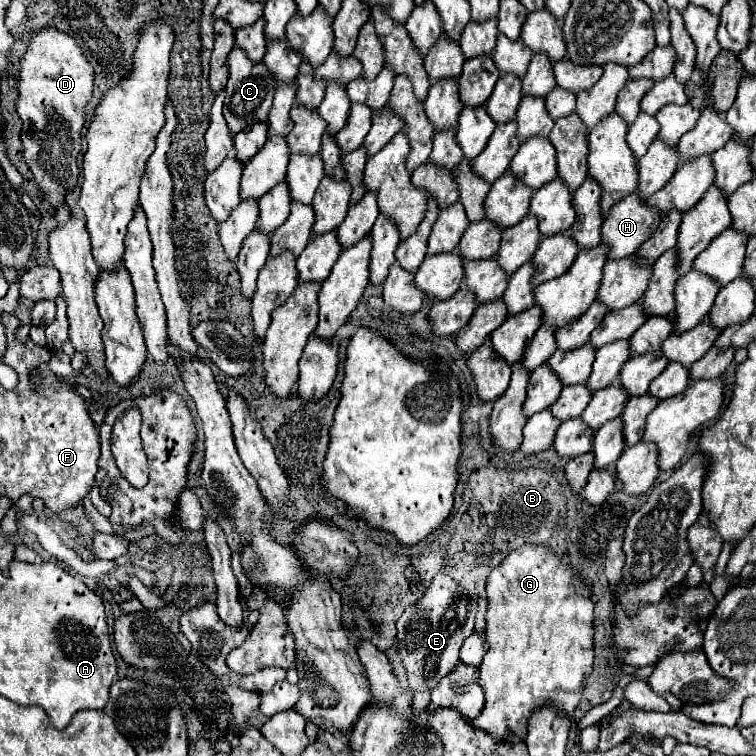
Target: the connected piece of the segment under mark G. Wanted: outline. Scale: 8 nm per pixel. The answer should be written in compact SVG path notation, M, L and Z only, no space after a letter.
M531 544L531 546L521 546L517 550L513 550L497 568L493 568L493 572L487 578L487 628L485 628L485 642L487 642L487 654L483 656L483 662L479 666L479 686L485 690L485 706L481 710L481 714L471 722L473 728L483 730L485 734L489 734L491 738L495 738L497 742L511 742L511 738L519 738L525 740L527 736L527 724L529 718L533 714L535 708L543 708L543 706L553 706L553 710L561 710L565 716L571 716L579 704L581 698L581 690L583 690L583 680L585 680L585 672L591 672L593 666L593 602L591 602L591 588L579 578L575 576L567 564L561 564L561 560L549 552L543 546Z

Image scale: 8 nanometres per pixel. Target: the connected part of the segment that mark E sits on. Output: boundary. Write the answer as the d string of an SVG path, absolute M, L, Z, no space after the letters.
M437 574L421 600L405 608L403 616L397 620L397 652L407 670L411 690L433 690L443 676L453 672L463 640L473 634L475 604L477 602L447 574Z

